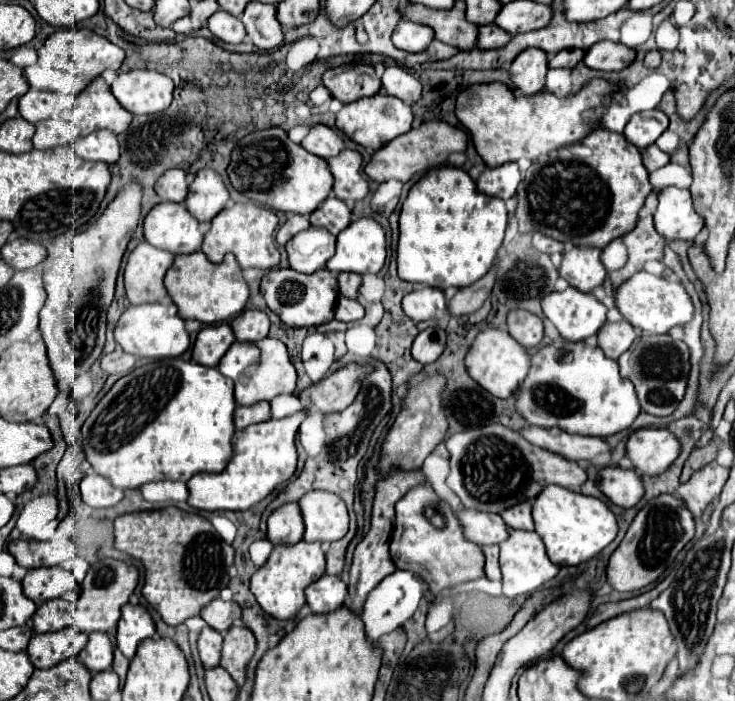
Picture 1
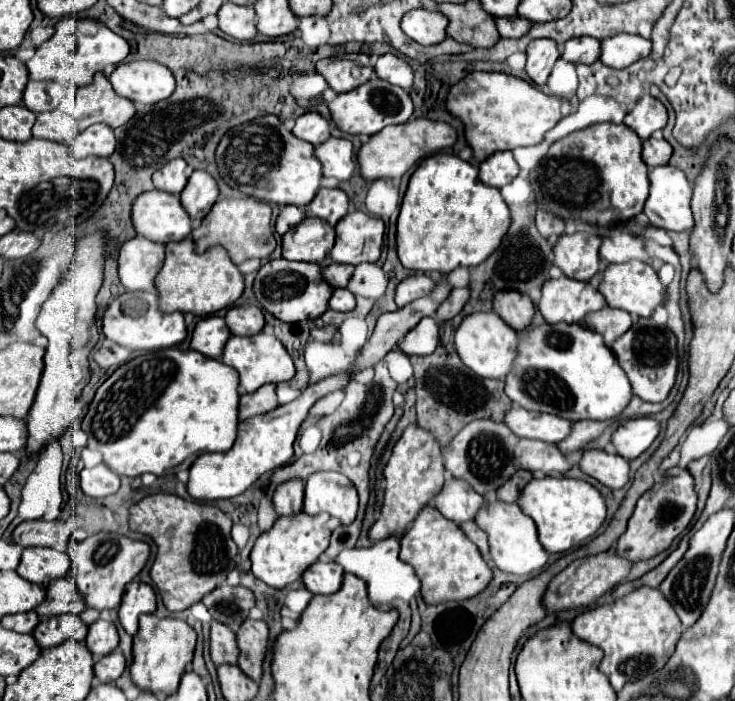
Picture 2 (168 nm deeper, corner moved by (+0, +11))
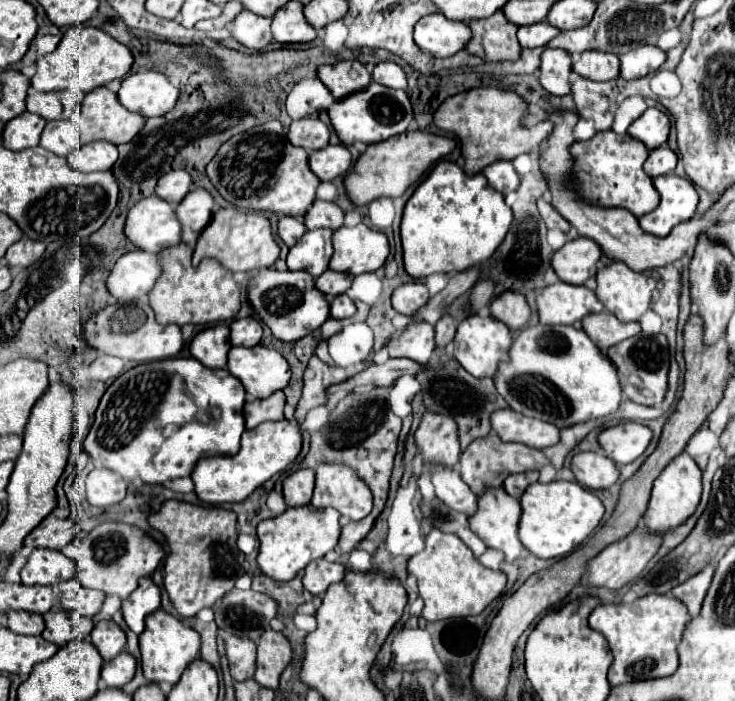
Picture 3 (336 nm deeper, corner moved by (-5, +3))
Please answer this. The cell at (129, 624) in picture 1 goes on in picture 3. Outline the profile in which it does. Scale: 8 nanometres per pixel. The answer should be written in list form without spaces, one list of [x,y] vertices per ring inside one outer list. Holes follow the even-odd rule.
[[[150,576],[140,580],[140,586],[122,602],[122,614],[128,628],[136,634],[144,630],[144,618],[160,608],[160,588]]]

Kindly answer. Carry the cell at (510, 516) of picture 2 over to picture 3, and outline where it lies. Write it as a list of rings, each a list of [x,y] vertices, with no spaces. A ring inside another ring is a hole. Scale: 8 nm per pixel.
[[[502,486],[500,488],[486,488],[480,496],[478,496],[478,508],[472,516],[468,516],[468,524],[472,528],[472,532],[488,546],[488,548],[496,548],[504,552],[504,558],[508,562],[520,558],[526,554],[522,542],[518,540],[518,520],[520,520],[520,502],[510,496]]]

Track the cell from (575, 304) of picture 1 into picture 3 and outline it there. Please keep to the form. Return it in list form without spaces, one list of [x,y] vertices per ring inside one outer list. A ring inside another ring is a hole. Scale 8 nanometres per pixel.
[[[566,282],[542,288],[536,296],[536,306],[542,324],[578,324],[582,316],[604,310],[592,290]]]

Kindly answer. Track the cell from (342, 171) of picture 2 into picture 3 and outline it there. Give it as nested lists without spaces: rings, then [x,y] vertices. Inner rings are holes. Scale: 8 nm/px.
[[[326,146],[322,150],[314,150],[308,156],[310,170],[324,182],[334,180],[336,176],[344,176],[352,164],[352,154],[346,146]]]

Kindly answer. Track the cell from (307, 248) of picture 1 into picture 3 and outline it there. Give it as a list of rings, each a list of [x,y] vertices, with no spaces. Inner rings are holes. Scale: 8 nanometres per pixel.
[[[308,230],[294,248],[288,252],[288,270],[304,270],[318,278],[328,270],[332,256],[332,232],[330,230]]]

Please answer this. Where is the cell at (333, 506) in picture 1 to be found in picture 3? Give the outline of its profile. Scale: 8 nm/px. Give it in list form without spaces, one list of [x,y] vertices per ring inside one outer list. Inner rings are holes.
[[[322,462],[316,466],[312,506],[332,506],[350,520],[362,520],[372,510],[372,492],[350,466]]]

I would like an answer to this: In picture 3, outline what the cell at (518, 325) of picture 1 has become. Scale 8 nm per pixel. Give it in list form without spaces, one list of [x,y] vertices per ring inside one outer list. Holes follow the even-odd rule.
[[[502,292],[500,296],[490,300],[490,314],[504,322],[510,330],[520,330],[528,318],[530,318],[530,308],[526,304],[526,298],[520,292]]]

